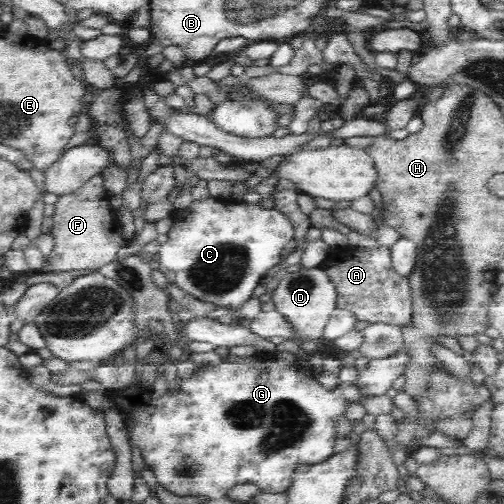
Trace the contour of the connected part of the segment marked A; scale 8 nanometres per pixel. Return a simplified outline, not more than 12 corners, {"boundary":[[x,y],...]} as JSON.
{"boundary":[[329,248],[322,271],[337,306],[400,326],[409,280],[391,248]]}

